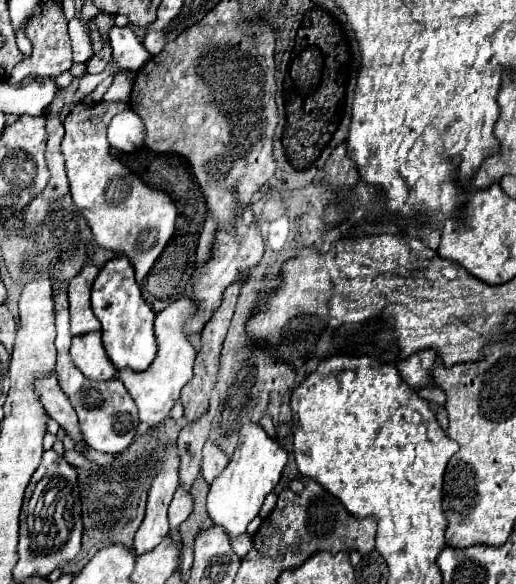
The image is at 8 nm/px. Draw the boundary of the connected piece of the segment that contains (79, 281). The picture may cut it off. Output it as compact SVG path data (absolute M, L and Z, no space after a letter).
M87 264L71 282L69 282L69 310L71 310L71 334L87 334L99 330L101 324L95 318L89 302L91 284L97 276L99 268L95 264Z

